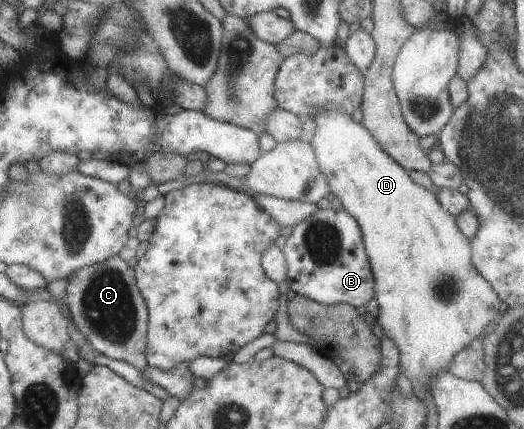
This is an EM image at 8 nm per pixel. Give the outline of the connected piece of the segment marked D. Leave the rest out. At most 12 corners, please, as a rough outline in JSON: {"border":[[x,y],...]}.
{"border":[[362,123],[309,143],[359,224],[376,322],[429,391],[499,296],[436,193]]}

